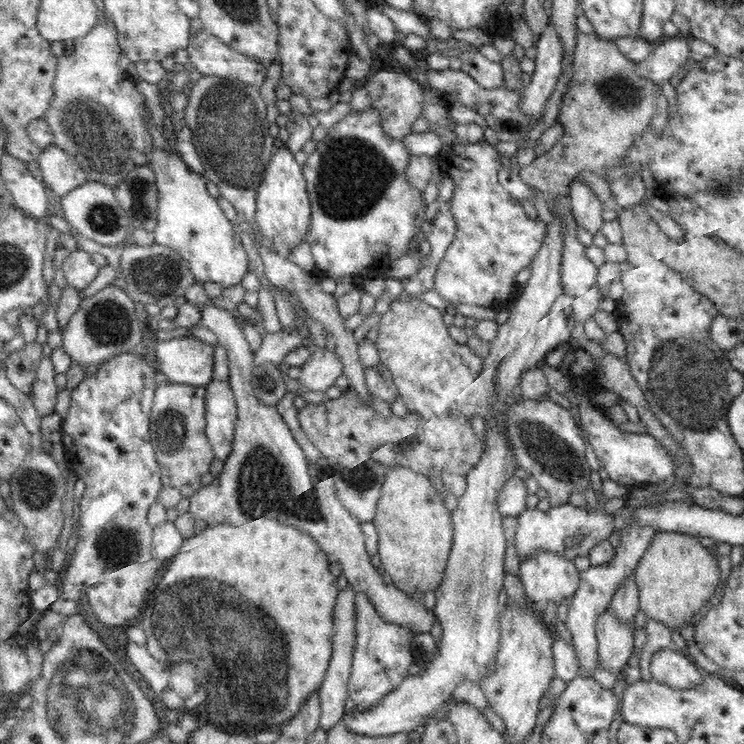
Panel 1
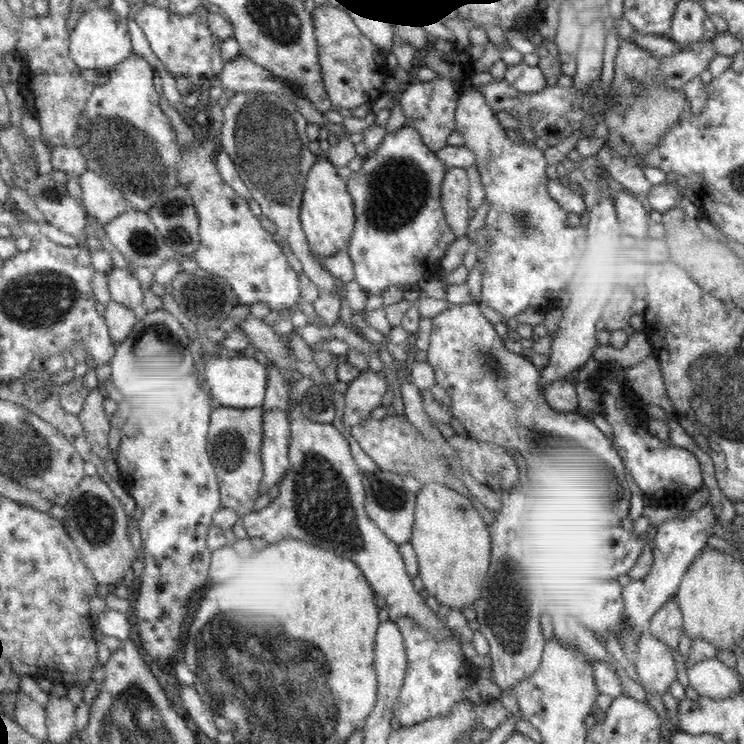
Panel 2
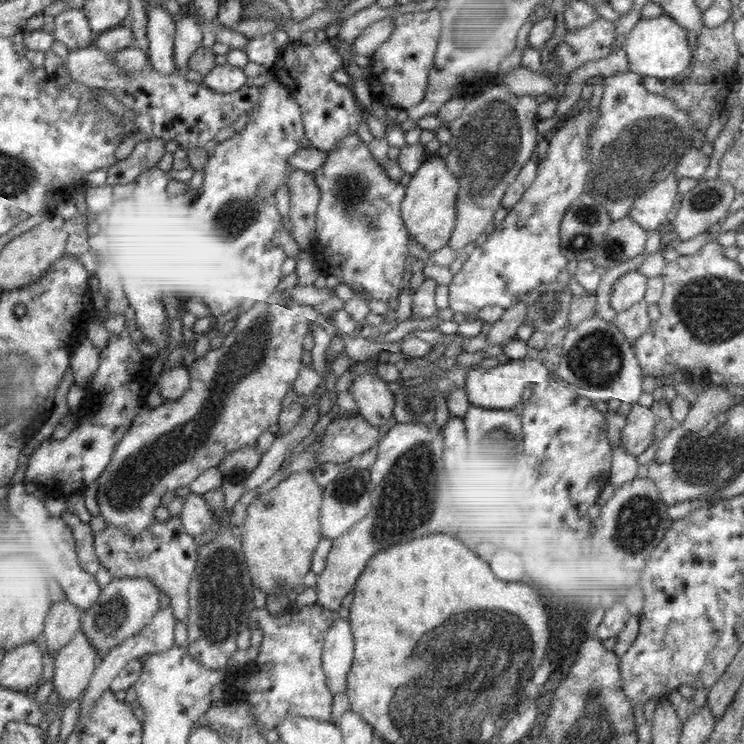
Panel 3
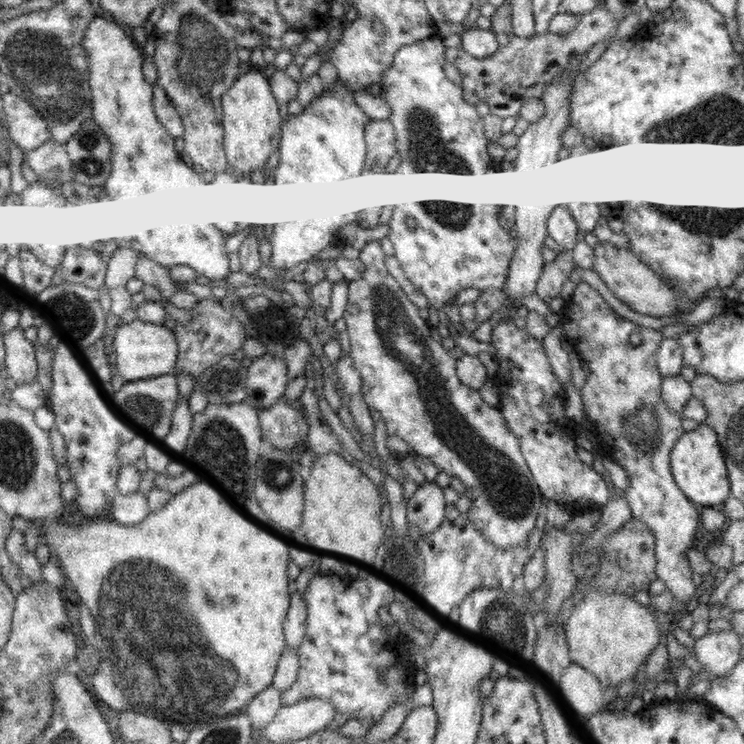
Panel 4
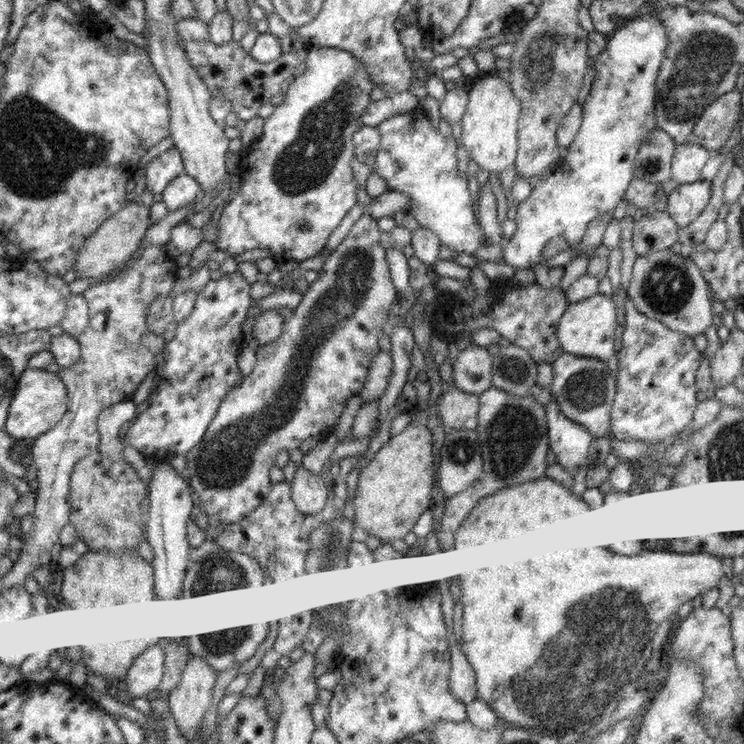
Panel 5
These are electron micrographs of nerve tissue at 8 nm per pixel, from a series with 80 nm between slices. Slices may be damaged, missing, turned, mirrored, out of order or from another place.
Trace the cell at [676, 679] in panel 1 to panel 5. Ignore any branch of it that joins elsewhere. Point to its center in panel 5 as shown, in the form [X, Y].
[146, 671]

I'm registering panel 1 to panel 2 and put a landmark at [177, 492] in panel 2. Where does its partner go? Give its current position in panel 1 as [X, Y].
[120, 468]

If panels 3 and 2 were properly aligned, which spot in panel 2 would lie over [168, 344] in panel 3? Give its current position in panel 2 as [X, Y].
[564, 350]

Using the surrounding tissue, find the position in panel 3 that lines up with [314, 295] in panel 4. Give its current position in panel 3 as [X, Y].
[357, 324]

